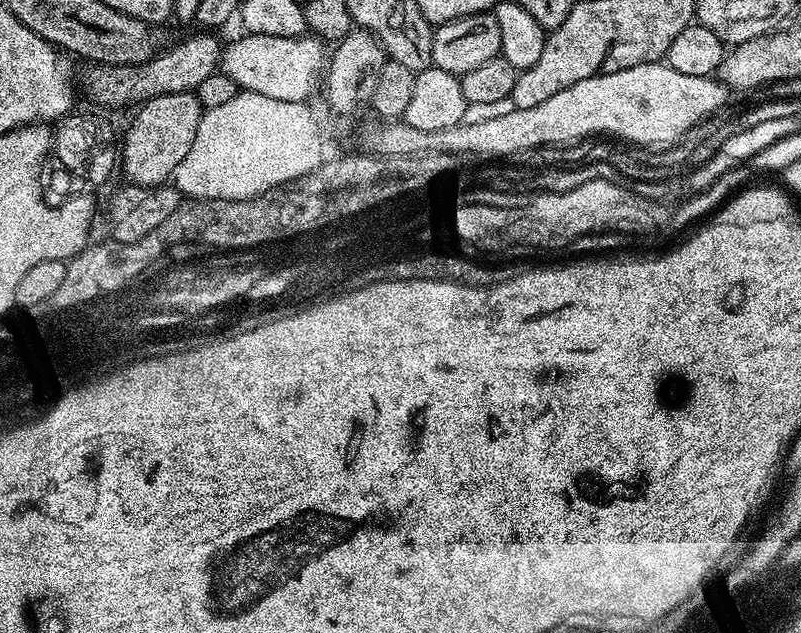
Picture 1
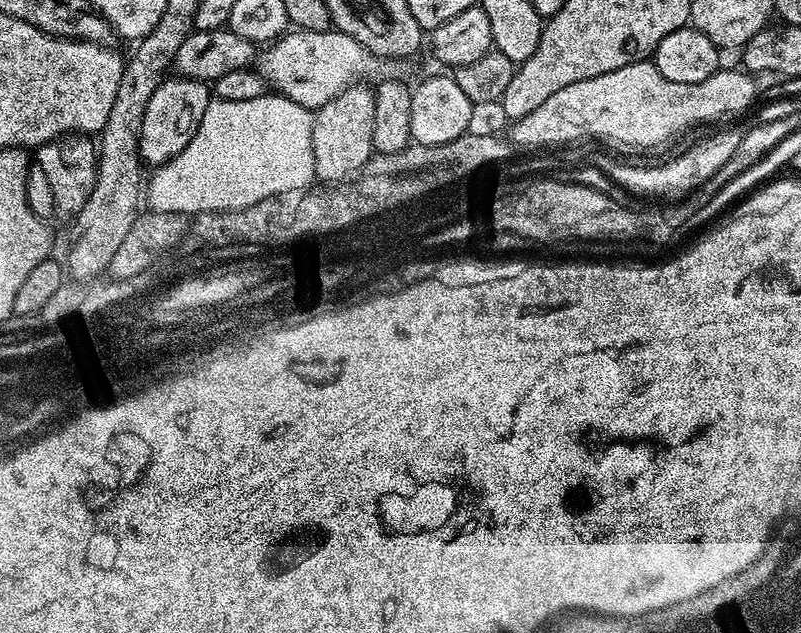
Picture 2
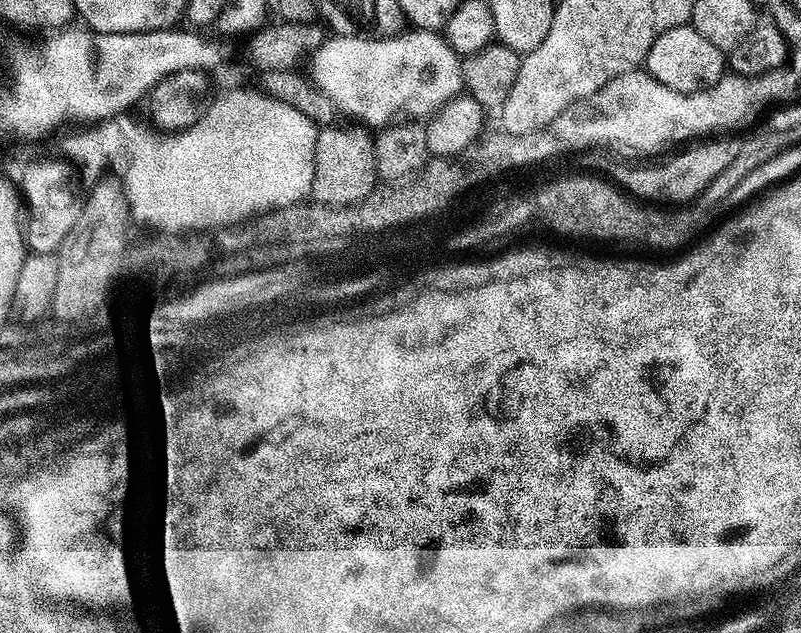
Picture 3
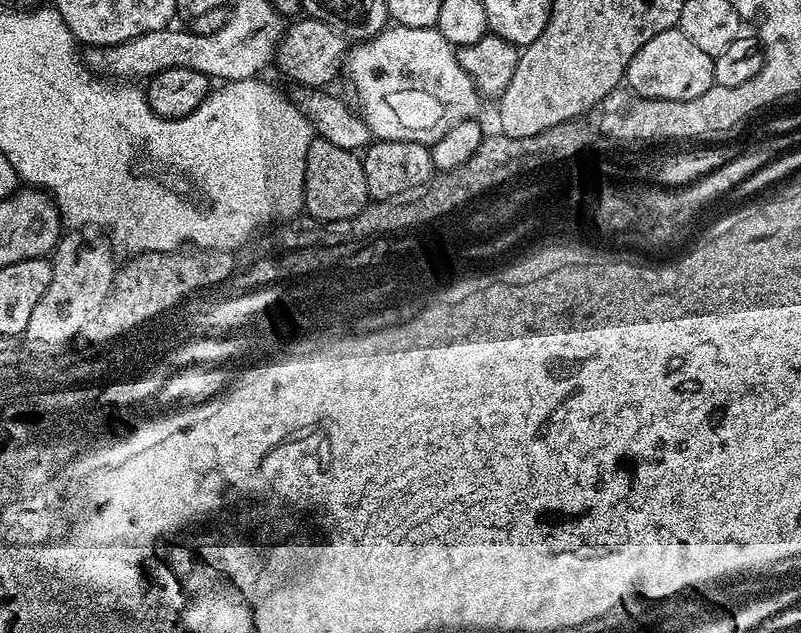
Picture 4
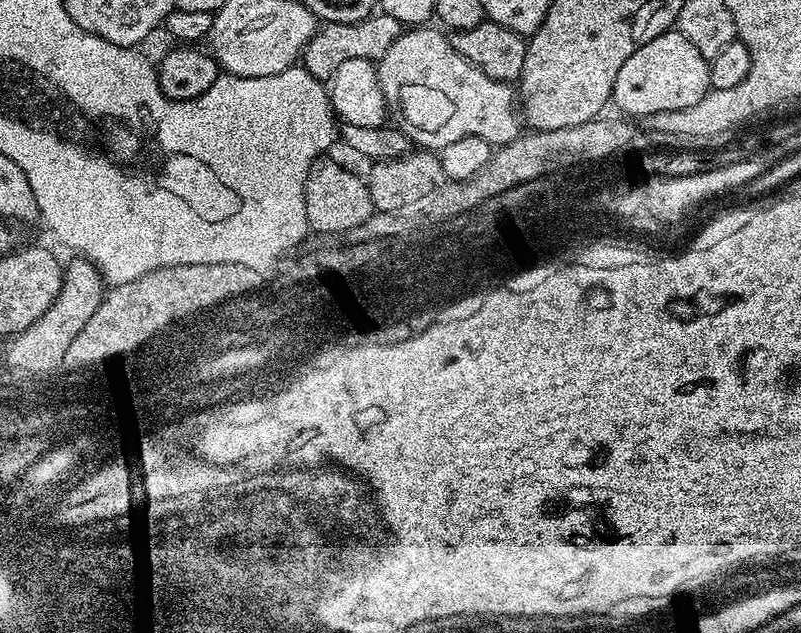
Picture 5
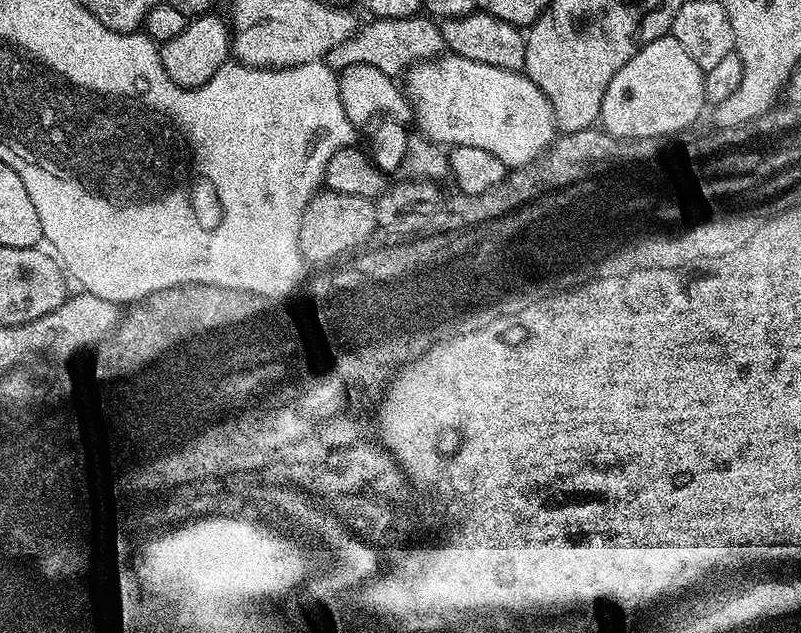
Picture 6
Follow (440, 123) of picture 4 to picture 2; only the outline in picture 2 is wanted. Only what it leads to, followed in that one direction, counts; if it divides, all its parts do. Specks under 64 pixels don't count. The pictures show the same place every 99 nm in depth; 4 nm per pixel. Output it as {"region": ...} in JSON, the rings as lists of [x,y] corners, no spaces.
{"region":[[[288,30],[259,53],[254,68],[269,89],[281,96],[289,96],[298,106],[309,110],[320,108],[346,89],[361,82],[379,81],[381,57],[373,56],[354,38],[335,30],[302,32]]]}

